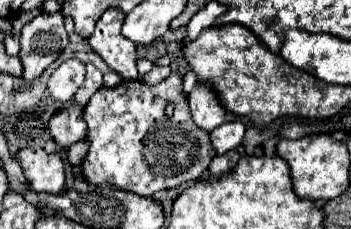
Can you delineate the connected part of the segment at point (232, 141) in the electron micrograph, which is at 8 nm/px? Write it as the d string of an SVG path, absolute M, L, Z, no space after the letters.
M239 120L235 122L225 122L221 124L219 128L215 128L211 132L211 142L213 142L213 148L217 154L227 154L229 150L237 148L245 136L245 130L247 126Z

